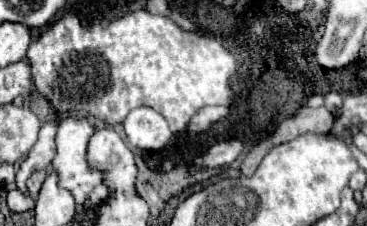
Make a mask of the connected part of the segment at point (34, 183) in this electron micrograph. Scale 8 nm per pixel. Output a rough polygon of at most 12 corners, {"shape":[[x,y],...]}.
{"shape":[[38,170],[28,178],[28,190],[38,196],[42,182],[48,176],[46,170]]}

